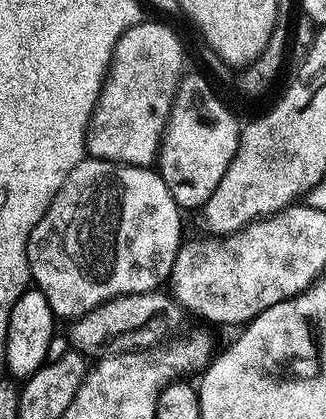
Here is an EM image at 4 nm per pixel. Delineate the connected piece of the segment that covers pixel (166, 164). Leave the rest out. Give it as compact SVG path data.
M188 71L182 77L175 91L171 103L171 113L167 124L163 127L163 138L159 142L159 155L157 157L157 171L159 177L165 182L169 194L178 202L180 209L202 209L203 205L217 190L221 178L225 178L225 170L229 170L229 162L239 145L240 121L235 121L235 116L219 101L217 93L211 89L211 84L199 72Z

